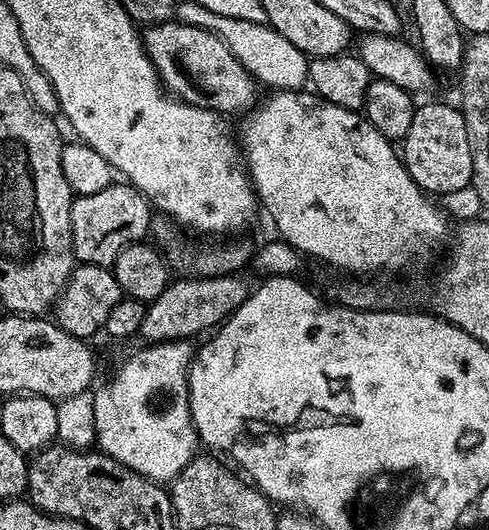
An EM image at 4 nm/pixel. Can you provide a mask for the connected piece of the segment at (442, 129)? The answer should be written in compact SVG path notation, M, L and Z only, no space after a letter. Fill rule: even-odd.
M421 102L414 113L414 121L410 125L410 133L402 140L402 158L404 170L429 196L443 197L446 193L454 193L454 189L469 186L471 181L471 157L469 138L466 137L466 121L463 113L448 103Z

